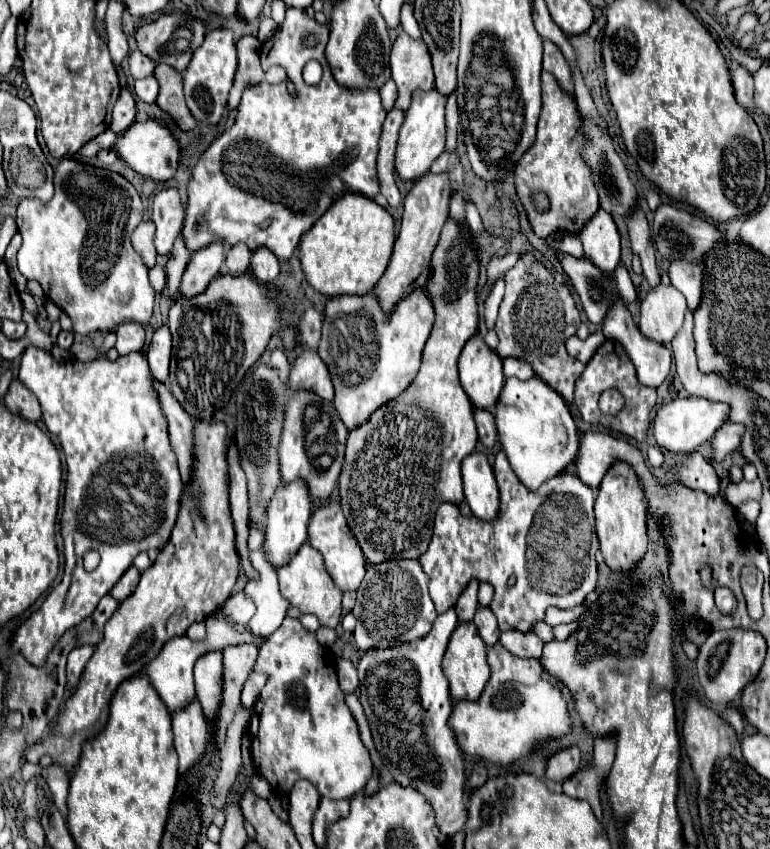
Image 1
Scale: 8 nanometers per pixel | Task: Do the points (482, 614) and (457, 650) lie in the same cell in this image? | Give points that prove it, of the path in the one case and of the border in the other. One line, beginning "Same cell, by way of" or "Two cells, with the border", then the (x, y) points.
Two cells, with the border (472, 621), (475, 623), (475, 626), (477, 626), (479, 634), (481, 635), (481, 638), (483, 639), (483, 642), (485, 642), (486, 647), (488, 649)

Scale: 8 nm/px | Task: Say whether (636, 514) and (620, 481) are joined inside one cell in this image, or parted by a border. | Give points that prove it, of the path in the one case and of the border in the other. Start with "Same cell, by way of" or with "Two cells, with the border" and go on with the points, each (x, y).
Same cell, by way of (629, 498)

